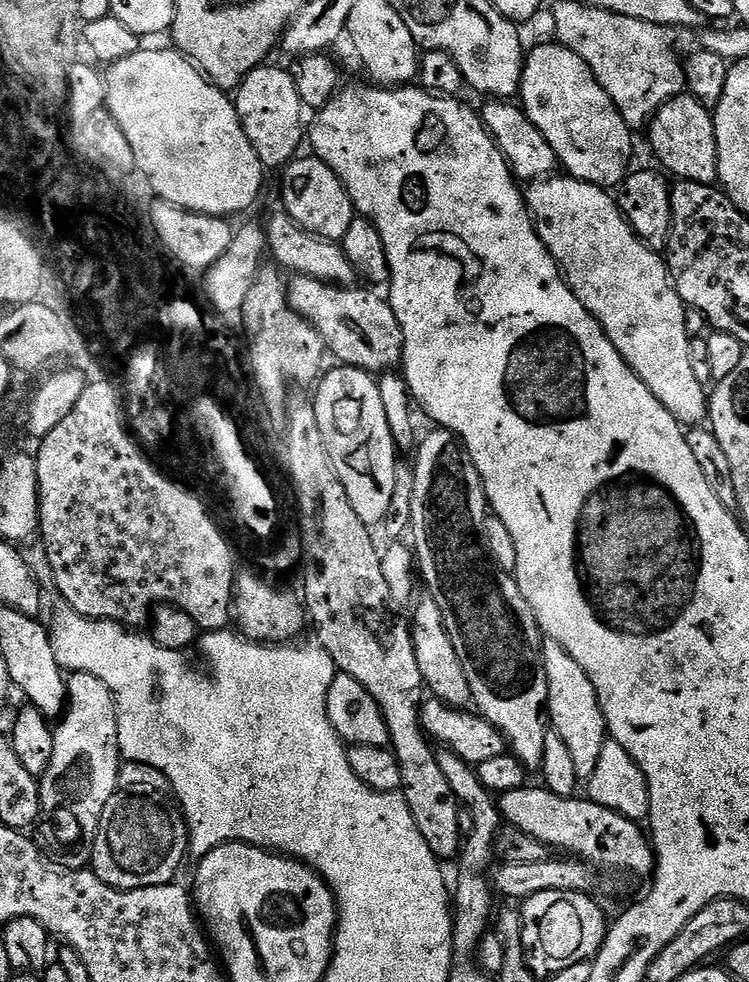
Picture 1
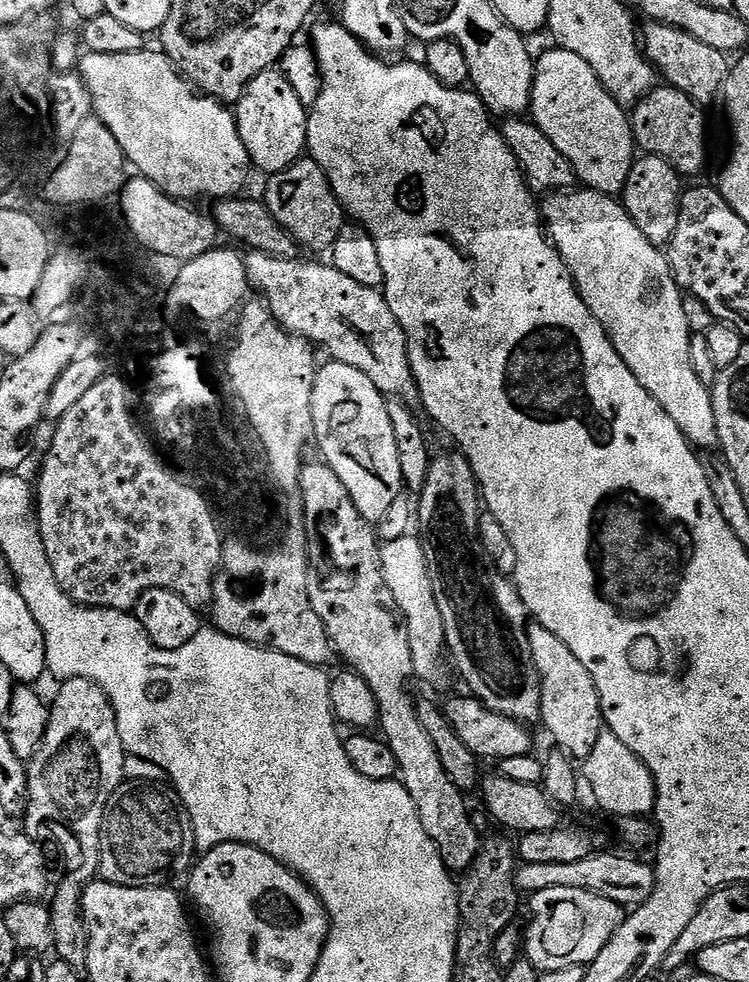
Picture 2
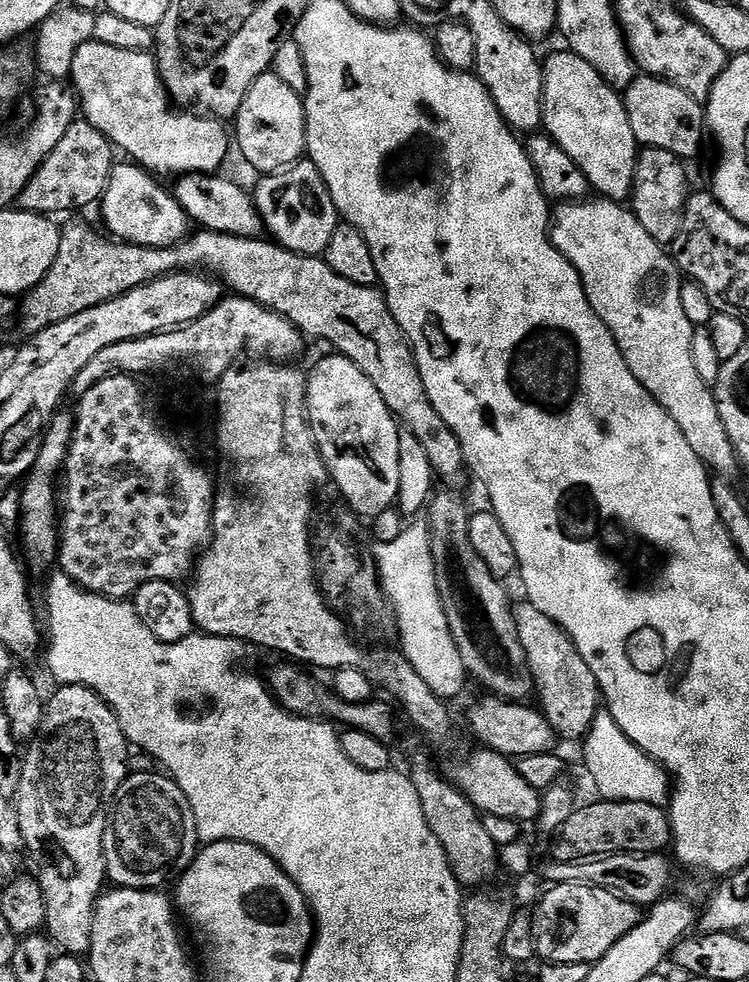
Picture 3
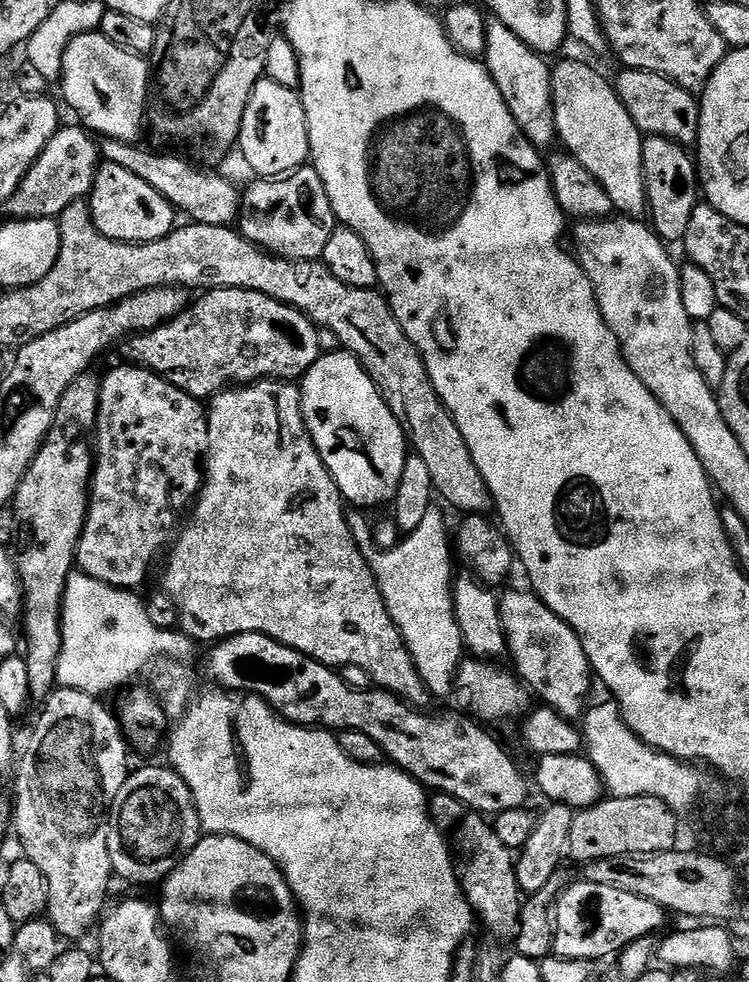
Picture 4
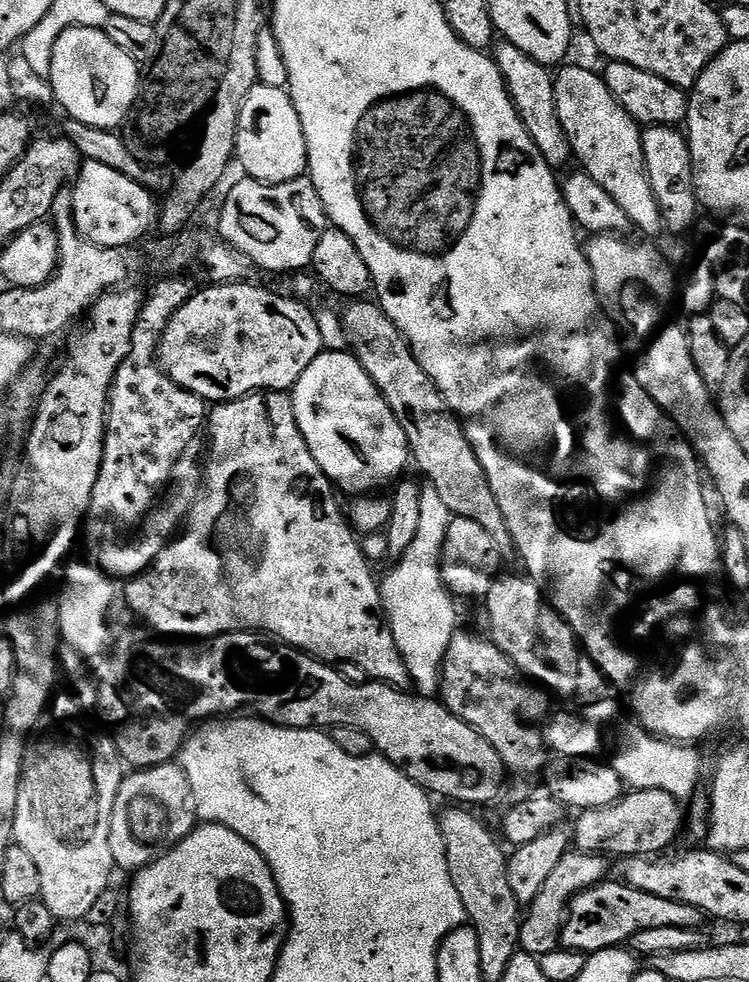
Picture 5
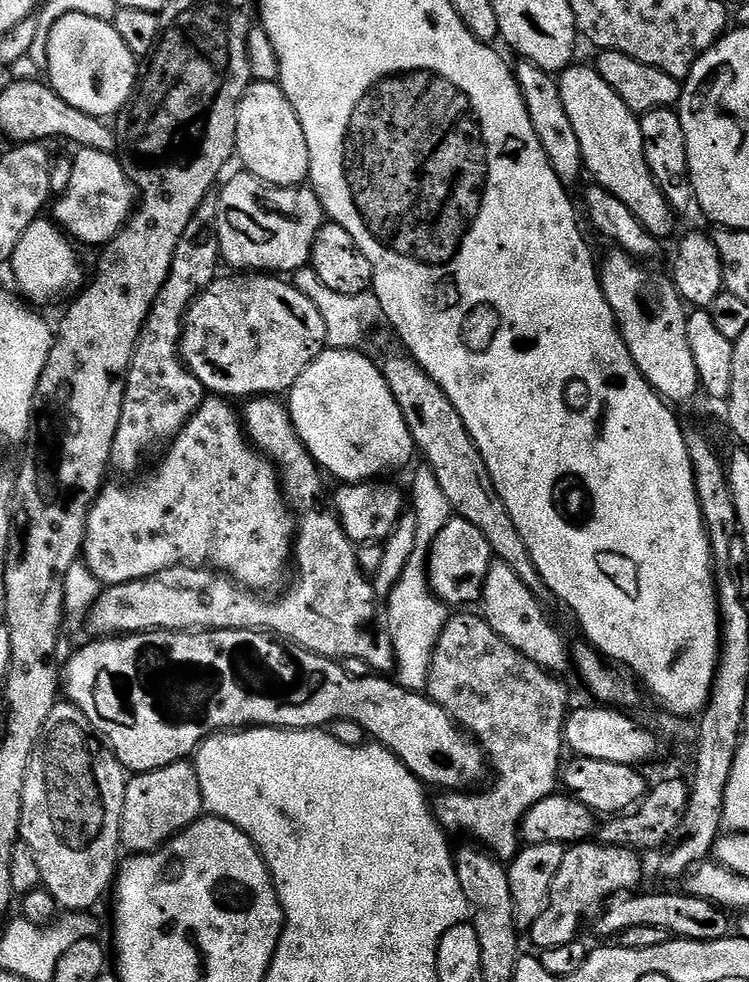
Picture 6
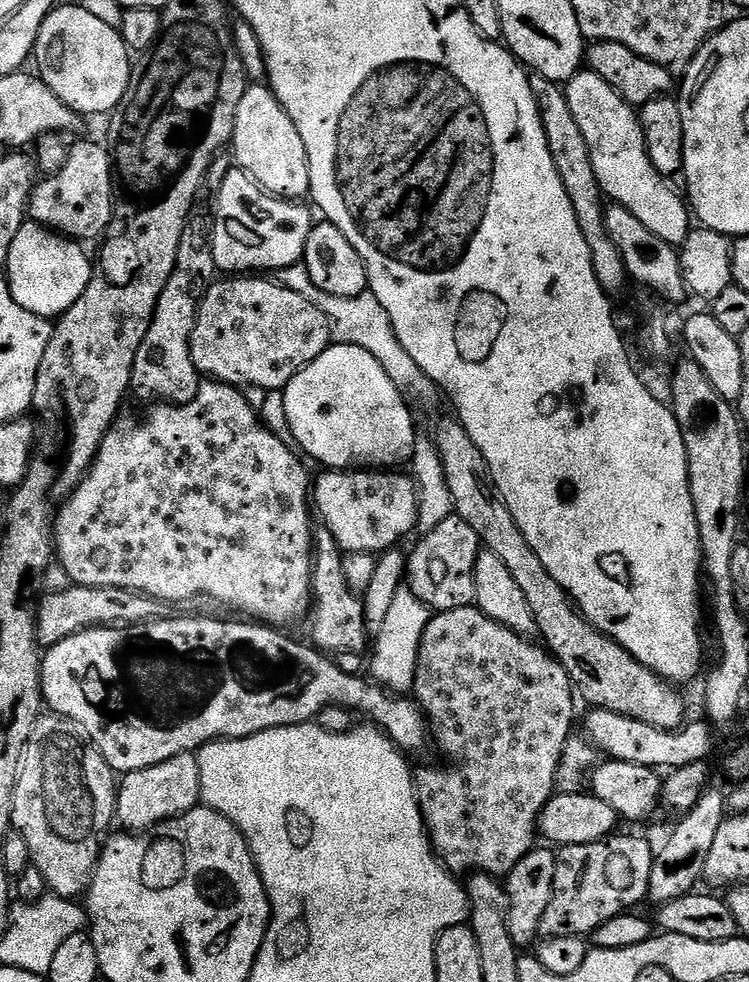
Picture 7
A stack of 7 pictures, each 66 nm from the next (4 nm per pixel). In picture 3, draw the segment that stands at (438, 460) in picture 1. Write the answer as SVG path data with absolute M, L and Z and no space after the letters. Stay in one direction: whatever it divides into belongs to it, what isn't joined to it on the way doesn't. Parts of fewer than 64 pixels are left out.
M456 490L437 491L426 505L426 523L430 534L430 550L434 558L434 574L438 582L438 594L442 598L442 606L446 610L446 622L450 622L450 634L454 634L454 642L458 646L458 654L462 654L465 673L472 676L484 688L489 688L493 697L509 702L524 702L533 695L532 675L526 662L526 654L522 650L522 642L518 642L518 630L512 613L513 601L508 601L508 592L501 581L478 558L478 550L470 546L470 507Z

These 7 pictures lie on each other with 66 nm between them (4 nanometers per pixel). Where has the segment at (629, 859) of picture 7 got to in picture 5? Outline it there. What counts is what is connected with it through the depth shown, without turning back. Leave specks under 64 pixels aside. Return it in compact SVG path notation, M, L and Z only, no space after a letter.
M569 850L558 862L558 867L546 878L546 886L534 898L532 904L527 905L520 922L520 948L537 958L550 954L560 944L560 929L564 927L564 917L568 914L568 904L580 892L593 888L596 884L605 883L610 872L610 864L603 855L592 855L577 850Z

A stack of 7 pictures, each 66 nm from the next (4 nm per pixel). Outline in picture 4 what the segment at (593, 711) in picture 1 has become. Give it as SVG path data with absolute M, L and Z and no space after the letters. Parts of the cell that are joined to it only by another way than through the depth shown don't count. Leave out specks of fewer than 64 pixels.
M531 590L508 592L505 596L501 595L499 601L504 637L508 643L507 655L512 656L513 662L516 663L516 668L514 667L515 675L535 695L537 692L544 699L541 701L547 707L553 708L557 715L563 716L571 722L579 721L586 711L584 699L588 696L588 687L594 684L594 673L586 658L586 650L582 646L578 634L566 621L558 618L558 614L554 614L554 610L550 610L550 606L541 602L540 597Z

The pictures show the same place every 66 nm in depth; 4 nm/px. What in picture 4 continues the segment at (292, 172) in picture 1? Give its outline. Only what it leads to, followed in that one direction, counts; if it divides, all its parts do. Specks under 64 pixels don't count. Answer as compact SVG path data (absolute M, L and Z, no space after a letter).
M305 166L283 178L260 178L255 182L242 196L240 235L283 260L320 260L338 221L318 170Z

